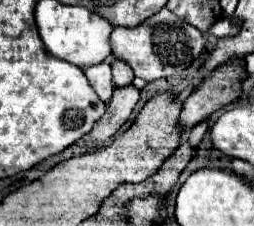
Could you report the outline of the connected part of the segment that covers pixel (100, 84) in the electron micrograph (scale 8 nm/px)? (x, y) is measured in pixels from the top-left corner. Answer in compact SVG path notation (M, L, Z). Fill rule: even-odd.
M108 58L106 62L102 62L102 64L94 64L94 66L90 66L90 68L84 70L84 74L86 74L90 86L94 88L94 92L98 94L98 98L100 98L102 102L108 102L110 96L112 96L112 92L114 92L110 62L112 62L112 60Z

